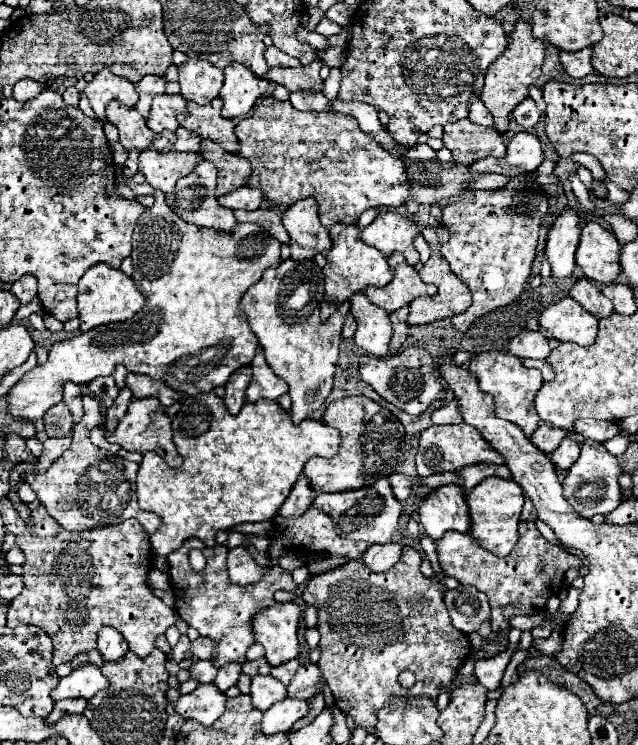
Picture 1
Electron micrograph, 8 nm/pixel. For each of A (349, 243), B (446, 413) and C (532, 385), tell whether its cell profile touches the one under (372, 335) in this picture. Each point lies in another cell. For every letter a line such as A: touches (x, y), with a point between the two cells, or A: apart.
A: touches (354, 293)
B: apart
C: apart

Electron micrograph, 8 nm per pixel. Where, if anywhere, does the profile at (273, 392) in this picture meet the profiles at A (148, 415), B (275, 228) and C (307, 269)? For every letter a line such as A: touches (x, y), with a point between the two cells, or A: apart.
A: apart
B: apart
C: touches (272, 369)

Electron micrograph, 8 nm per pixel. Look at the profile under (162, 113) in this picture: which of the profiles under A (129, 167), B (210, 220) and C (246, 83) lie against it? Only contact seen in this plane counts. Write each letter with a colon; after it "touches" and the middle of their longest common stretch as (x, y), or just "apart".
A: apart
B: apart
C: apart

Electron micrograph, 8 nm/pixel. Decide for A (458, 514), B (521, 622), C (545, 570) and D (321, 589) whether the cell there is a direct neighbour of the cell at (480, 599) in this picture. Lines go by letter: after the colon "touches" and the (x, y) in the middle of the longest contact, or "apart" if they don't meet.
A: apart
B: apart
C: touches (483, 593)
D: touches (450, 617)

